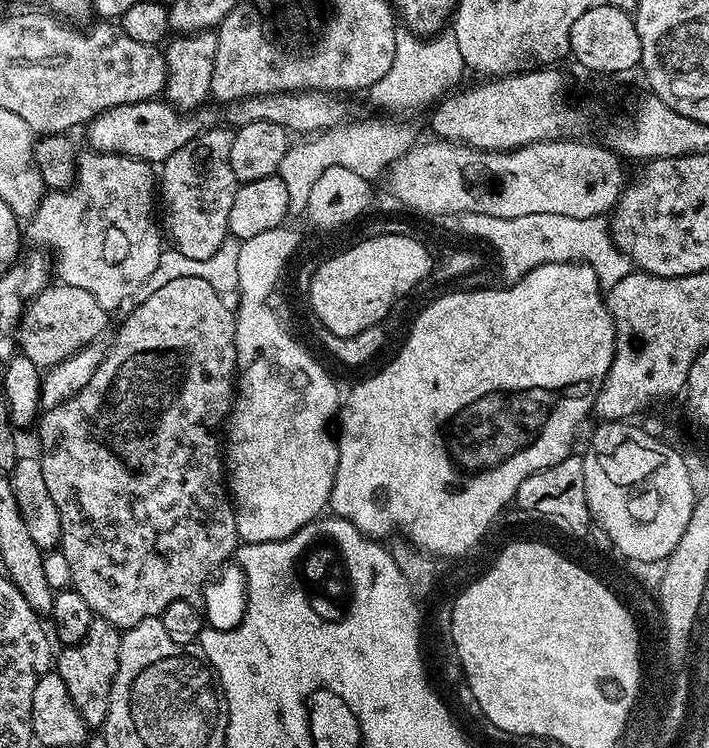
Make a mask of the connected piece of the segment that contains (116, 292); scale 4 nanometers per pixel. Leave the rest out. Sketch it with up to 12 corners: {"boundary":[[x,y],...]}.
{"boundary":[[91,150],[27,221],[115,310],[158,264],[153,165]]}

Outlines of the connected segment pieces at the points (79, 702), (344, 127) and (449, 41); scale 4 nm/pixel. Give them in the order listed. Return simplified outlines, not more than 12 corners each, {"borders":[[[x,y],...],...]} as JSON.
{"borders":[[[99,618],[54,671],[78,714],[103,729],[121,629]],[[347,121],[291,145],[278,175],[305,213],[332,166],[373,181],[417,141],[406,122]],[[450,28],[395,36],[368,89],[386,110],[429,107],[465,73]]]}

